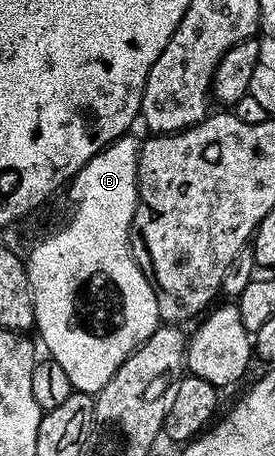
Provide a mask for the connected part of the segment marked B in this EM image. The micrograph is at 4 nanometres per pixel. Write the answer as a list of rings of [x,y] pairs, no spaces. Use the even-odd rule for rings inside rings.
[[[125,134],[94,154],[94,158],[90,158],[90,162],[86,162],[86,166],[67,185],[72,213],[64,228],[46,237],[41,244],[34,245],[32,253],[26,256],[36,319],[34,328],[40,331],[39,343],[44,343],[50,359],[66,370],[77,392],[95,394],[102,391],[106,382],[114,378],[118,366],[122,366],[134,349],[142,346],[142,342],[146,342],[146,338],[150,338],[150,334],[154,334],[154,330],[162,324],[158,298],[146,274],[132,257],[132,244],[128,240],[138,200],[136,171],[140,146],[139,139]]]

